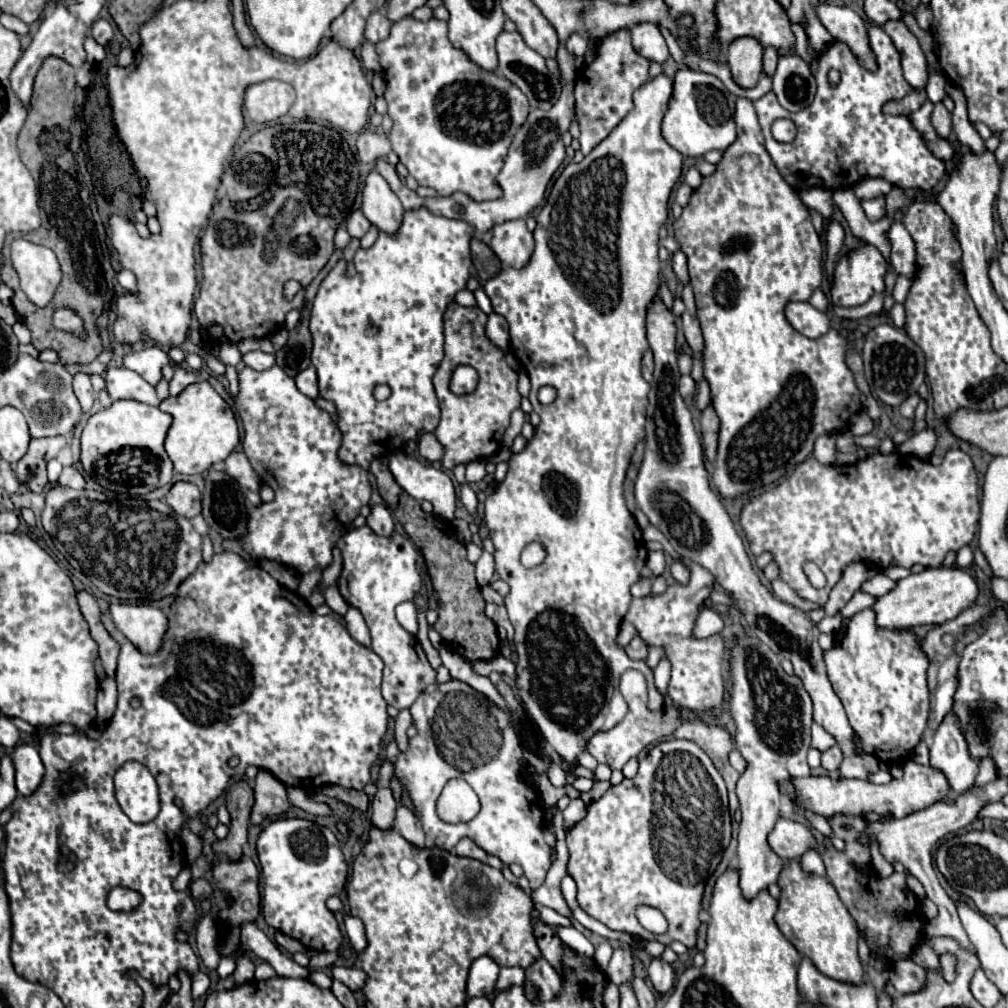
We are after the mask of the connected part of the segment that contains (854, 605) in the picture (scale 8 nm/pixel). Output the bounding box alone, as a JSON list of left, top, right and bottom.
[840,592,874,618]

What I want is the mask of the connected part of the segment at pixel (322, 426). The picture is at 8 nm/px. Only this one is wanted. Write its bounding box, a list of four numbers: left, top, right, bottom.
[234,366,370,574]

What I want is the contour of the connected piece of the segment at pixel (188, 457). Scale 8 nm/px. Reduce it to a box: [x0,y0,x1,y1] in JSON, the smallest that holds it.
[160,382,240,474]

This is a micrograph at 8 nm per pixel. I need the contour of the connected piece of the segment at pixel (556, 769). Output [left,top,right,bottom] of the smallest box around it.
[548,762,566,786]

